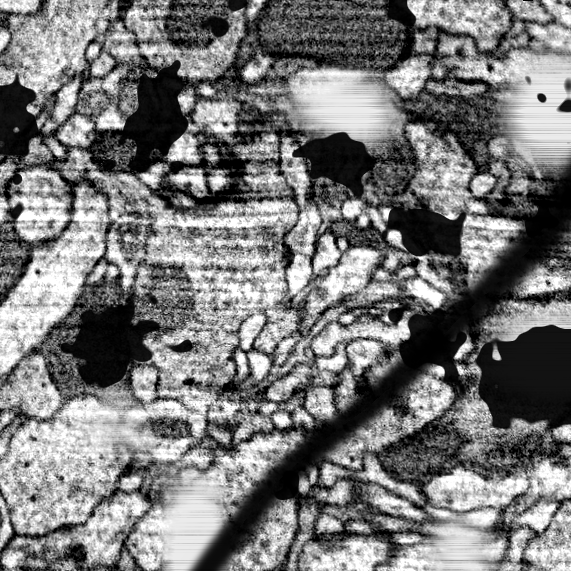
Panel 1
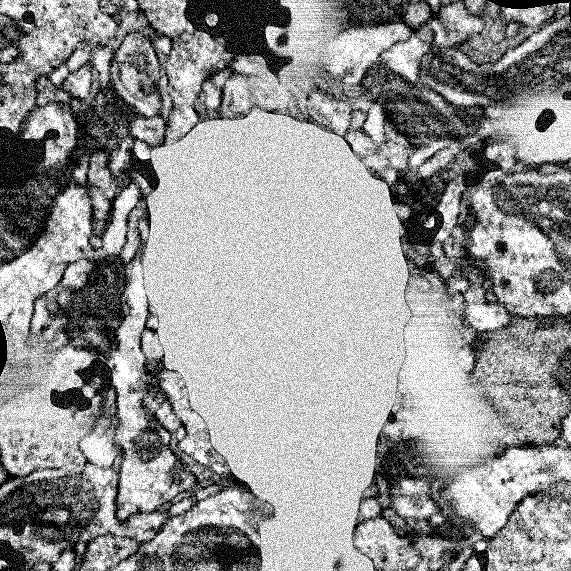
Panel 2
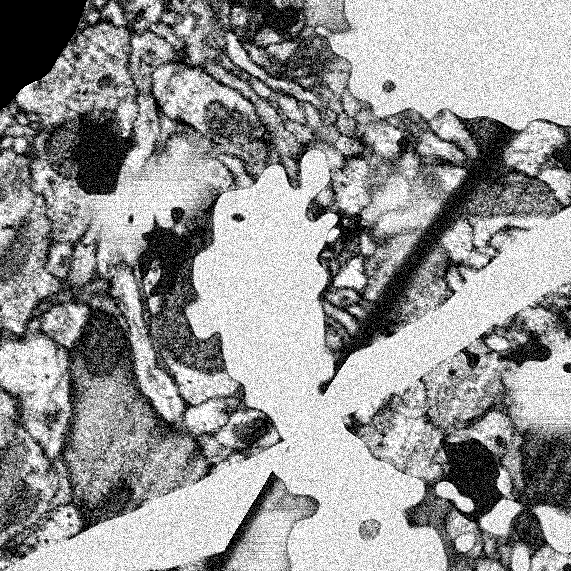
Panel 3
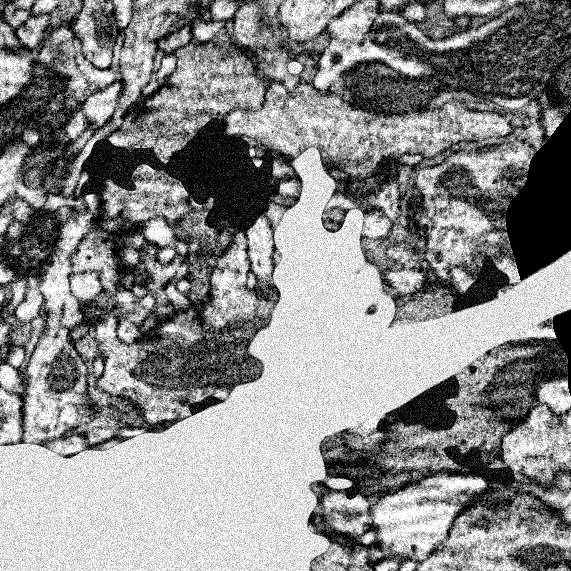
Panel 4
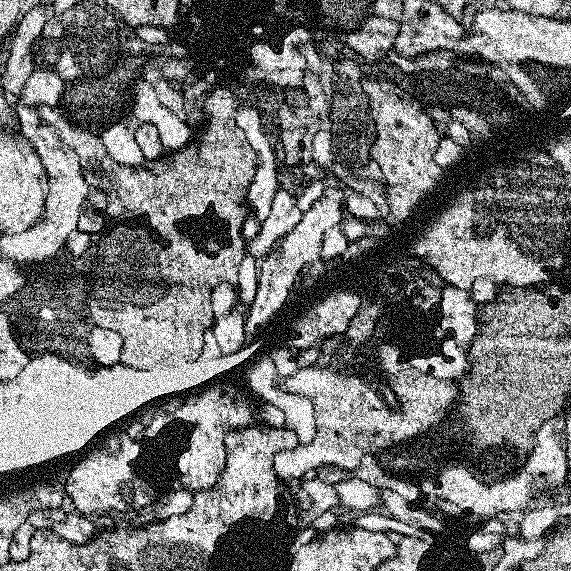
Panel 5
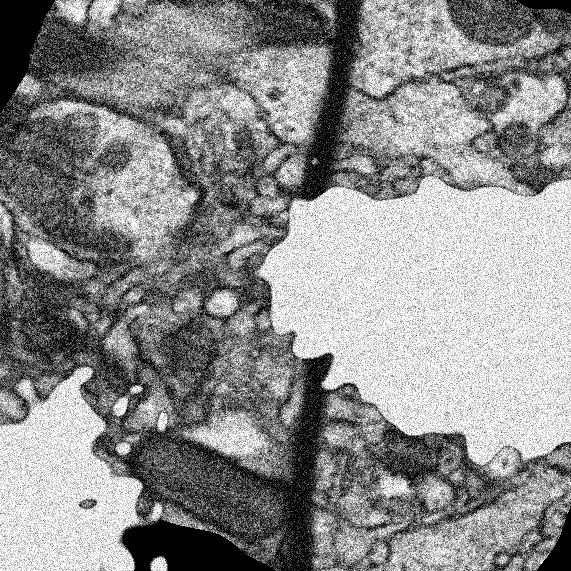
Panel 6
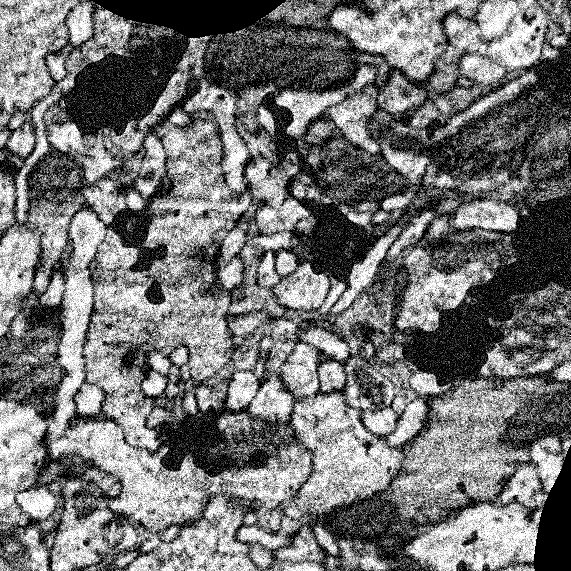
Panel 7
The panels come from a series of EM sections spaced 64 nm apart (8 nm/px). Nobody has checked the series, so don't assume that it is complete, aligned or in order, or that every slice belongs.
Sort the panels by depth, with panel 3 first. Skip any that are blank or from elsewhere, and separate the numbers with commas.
3, 4, 2, 7, 6, 1, 5

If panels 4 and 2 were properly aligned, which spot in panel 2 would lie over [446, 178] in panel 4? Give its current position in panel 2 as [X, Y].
[505, 202]

